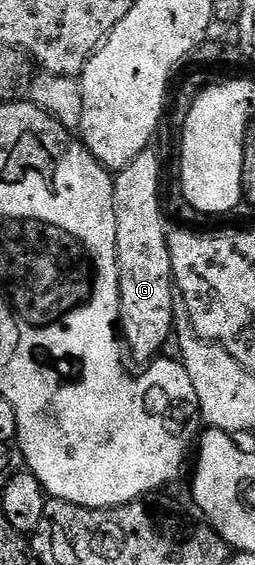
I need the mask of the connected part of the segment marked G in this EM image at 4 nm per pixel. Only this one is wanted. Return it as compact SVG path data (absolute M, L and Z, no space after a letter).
M148 148L141 156L137 156L137 160L133 160L129 168L118 171L113 181L117 216L121 338L130 357L132 354L137 361L147 364L162 351L159 349L170 338L172 341L173 331L176 329L177 291L175 278L171 275L171 257L167 243L169 226L163 223L163 206L159 203L163 166L154 154L154 149Z

